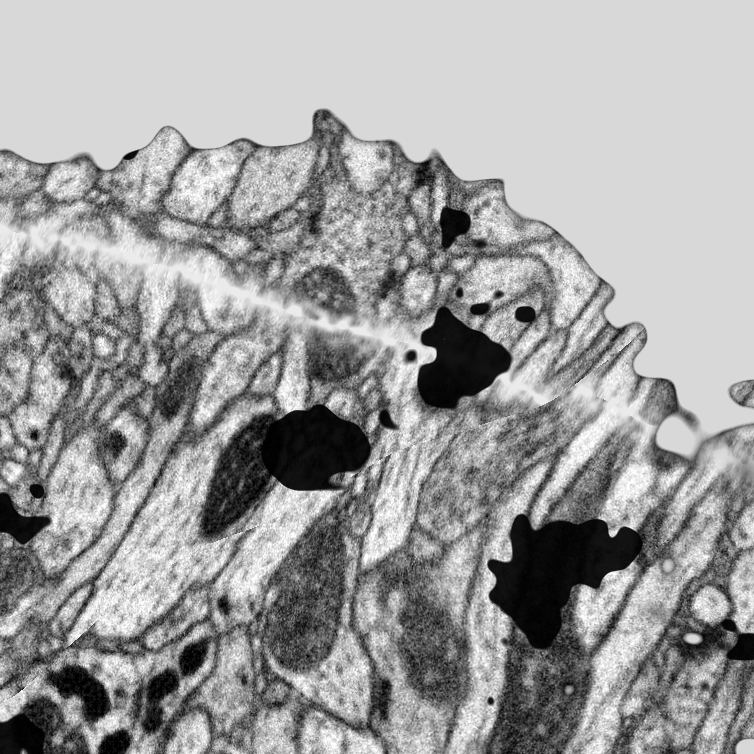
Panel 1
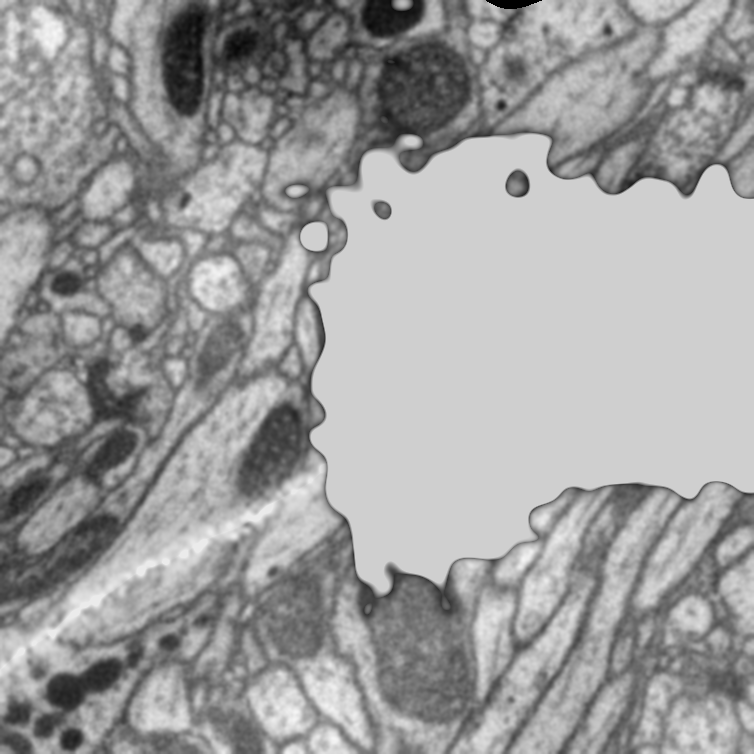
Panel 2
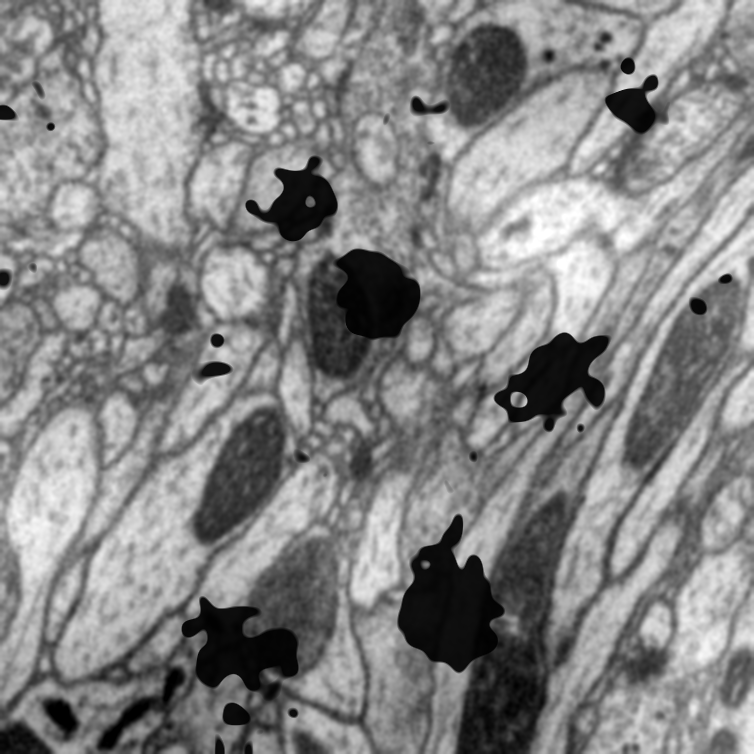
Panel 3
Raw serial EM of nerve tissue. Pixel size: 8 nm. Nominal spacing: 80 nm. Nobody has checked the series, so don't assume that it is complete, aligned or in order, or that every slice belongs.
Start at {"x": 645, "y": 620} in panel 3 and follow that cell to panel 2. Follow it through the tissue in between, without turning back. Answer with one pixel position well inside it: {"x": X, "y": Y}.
{"x": 689, "y": 621}

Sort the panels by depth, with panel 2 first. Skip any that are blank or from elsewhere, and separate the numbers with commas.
2, 1, 3

